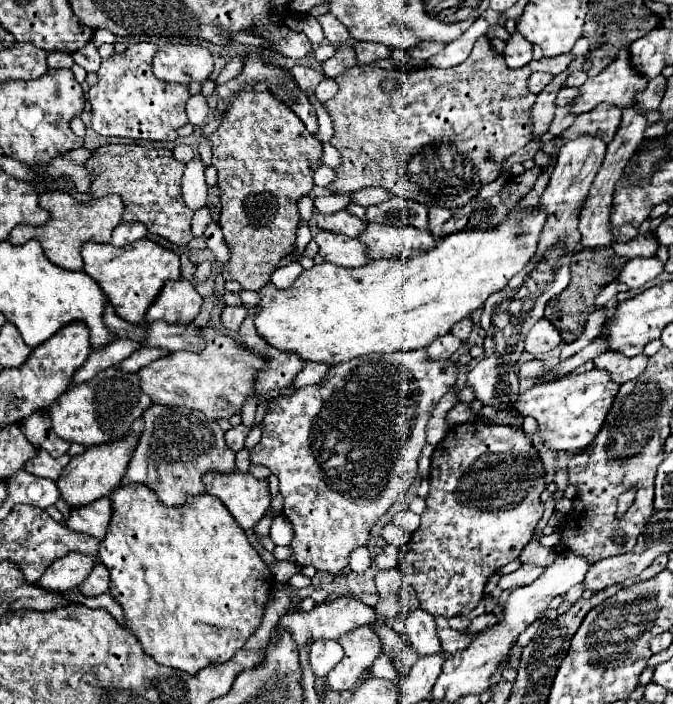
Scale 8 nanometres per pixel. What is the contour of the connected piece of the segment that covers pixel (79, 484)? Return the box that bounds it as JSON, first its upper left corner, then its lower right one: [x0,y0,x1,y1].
[56,431,140,507]

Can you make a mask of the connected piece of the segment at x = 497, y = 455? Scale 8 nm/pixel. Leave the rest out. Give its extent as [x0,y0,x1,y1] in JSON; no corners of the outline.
[400,423,544,615]

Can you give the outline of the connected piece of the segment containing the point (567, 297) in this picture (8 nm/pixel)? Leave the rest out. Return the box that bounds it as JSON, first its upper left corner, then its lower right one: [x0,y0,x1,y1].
[544,247,626,343]

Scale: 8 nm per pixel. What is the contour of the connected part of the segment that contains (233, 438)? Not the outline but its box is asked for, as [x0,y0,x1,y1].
[226,425,250,453]

